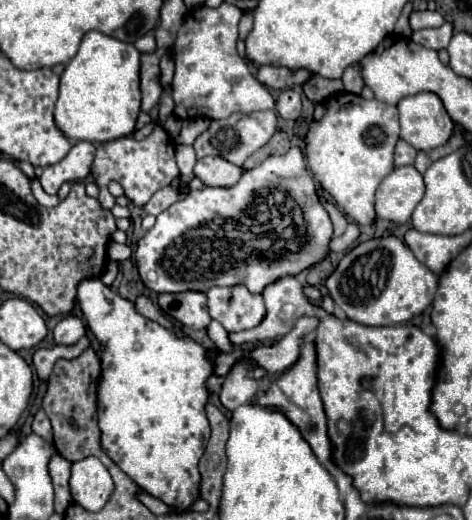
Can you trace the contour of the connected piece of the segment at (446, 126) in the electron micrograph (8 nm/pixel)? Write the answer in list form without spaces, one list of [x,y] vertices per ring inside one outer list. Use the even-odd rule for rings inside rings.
[[[418,93],[404,97],[398,103],[398,111],[400,111],[400,127],[402,127],[400,137],[406,143],[410,143],[416,151],[432,151],[440,145],[446,145],[454,135],[454,123],[448,117],[440,97],[434,93]]]

